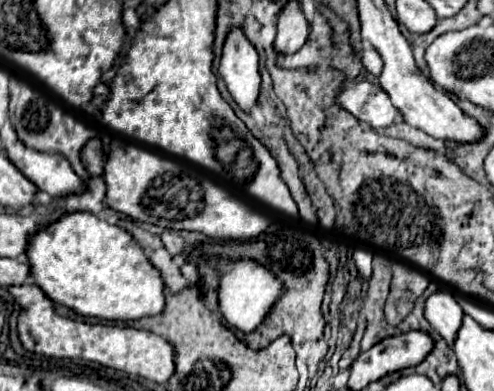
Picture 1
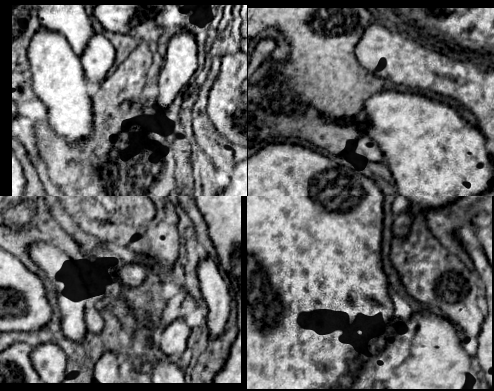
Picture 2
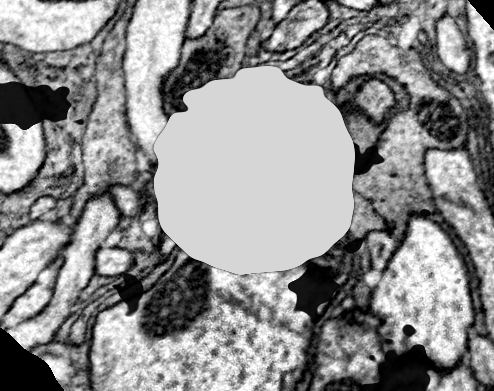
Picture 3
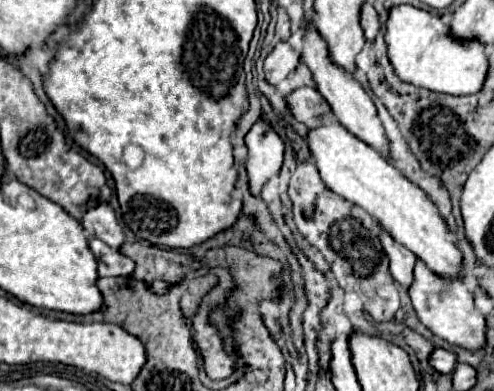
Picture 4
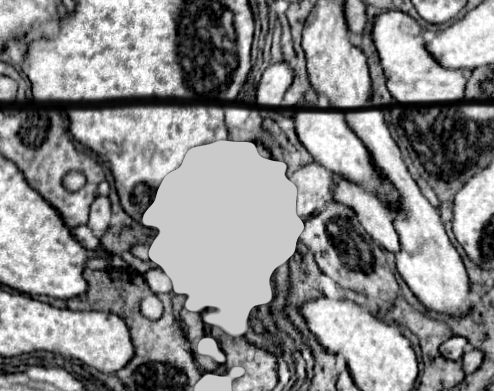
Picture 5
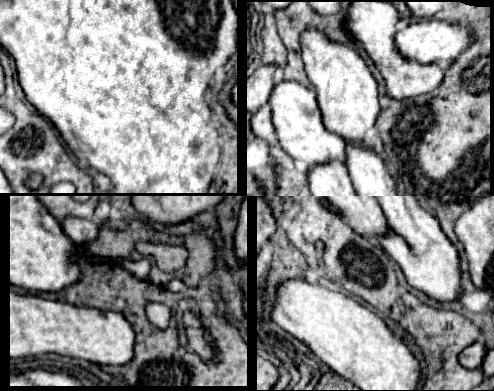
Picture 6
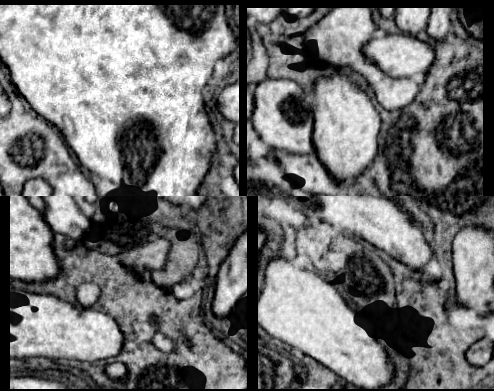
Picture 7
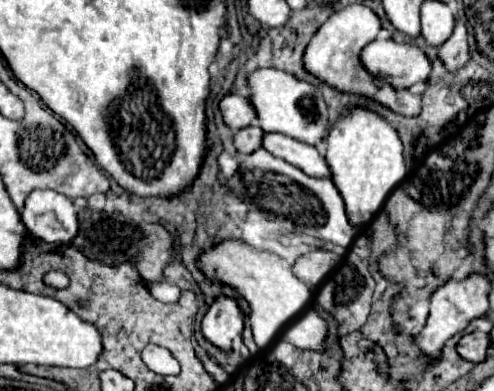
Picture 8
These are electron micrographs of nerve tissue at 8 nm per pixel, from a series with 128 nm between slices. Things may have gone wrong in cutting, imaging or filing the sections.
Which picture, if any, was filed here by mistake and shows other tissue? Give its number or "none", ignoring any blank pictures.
none

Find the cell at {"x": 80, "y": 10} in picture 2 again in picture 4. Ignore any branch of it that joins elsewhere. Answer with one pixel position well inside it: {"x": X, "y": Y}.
{"x": 445, "y": 307}

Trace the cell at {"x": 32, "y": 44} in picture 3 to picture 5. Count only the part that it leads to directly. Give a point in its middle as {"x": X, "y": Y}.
{"x": 490, "y": 213}

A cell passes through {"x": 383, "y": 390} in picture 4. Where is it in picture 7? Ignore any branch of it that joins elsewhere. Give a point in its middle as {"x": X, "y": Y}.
{"x": 298, "y": 307}

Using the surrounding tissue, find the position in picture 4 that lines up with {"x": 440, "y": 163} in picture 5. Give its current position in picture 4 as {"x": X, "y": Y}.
{"x": 441, "y": 172}

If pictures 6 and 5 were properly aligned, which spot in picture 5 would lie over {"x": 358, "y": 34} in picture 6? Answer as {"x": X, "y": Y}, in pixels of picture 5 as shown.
{"x": 362, "y": 42}

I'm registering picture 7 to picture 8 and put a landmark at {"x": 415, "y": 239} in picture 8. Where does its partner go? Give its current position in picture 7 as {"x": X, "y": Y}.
{"x": 432, "y": 244}

